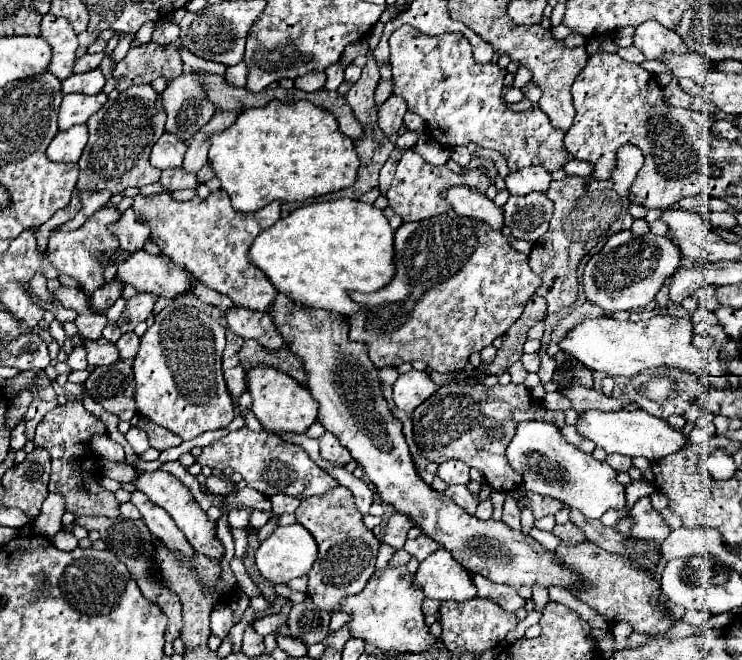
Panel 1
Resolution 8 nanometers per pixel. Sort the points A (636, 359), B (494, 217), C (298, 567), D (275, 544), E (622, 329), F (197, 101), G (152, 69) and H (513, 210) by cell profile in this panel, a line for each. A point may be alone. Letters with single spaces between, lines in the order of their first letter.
A E
B
C D
F
G
H

